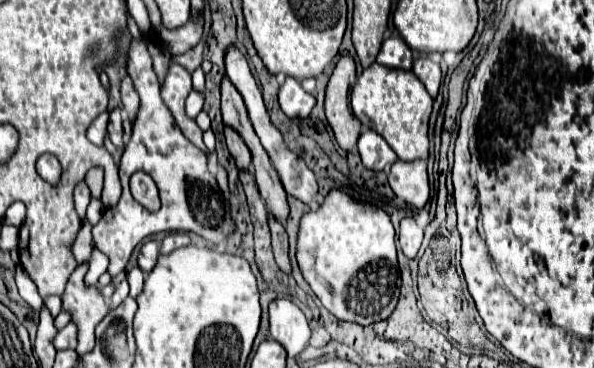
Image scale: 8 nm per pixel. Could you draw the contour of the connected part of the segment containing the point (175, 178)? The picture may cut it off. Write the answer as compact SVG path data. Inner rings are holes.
M132 40L130 52L128 52L128 74L134 80L134 86L140 94L140 112L138 112L138 118L132 128L132 136L124 148L124 156L120 162L122 198L108 212L108 216L102 216L102 220L92 228L94 246L110 258L108 274L112 278L124 270L132 250L150 234L196 232L204 240L218 244L236 230L236 222L230 214L230 208L226 208L222 200L218 182L208 172L206 154L202 154L202 150L198 150L190 140L184 138L170 110L164 106L160 98L160 83L144 40L142 42ZM138 170L150 174L160 190L162 206L158 212L148 212L142 204L132 200L128 178Z

